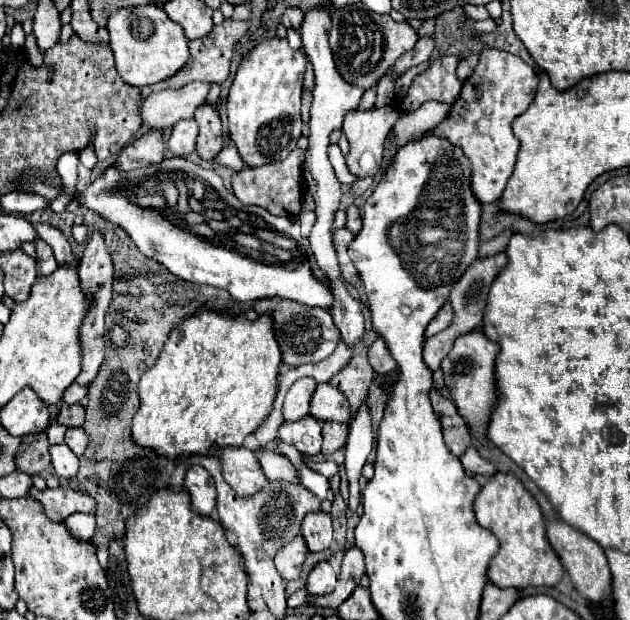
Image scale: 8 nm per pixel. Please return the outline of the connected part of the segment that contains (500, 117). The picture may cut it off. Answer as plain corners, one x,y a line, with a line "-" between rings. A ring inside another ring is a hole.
487,48
481,52
475,72
463,84
461,96
453,104
449,120
433,130
433,134
461,146
463,152
469,156
473,170
471,188
481,204
499,200
509,176
513,174
521,142
515,138
511,124
533,102
537,84
537,72
521,58
505,50

